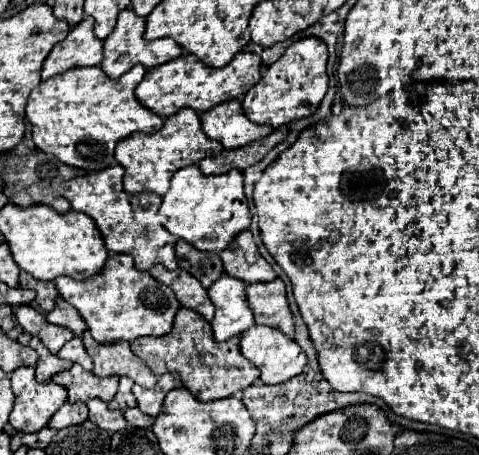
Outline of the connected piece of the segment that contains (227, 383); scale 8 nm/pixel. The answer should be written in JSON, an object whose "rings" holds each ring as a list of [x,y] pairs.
{"rings":[[[180,308],[174,320],[174,328],[168,334],[158,338],[140,338],[130,346],[154,376],[178,372],[184,388],[188,388],[198,400],[210,402],[242,392],[260,376],[260,370],[242,356],[238,344],[240,336],[232,336],[228,342],[216,342],[210,322],[206,322],[190,308]]]}

